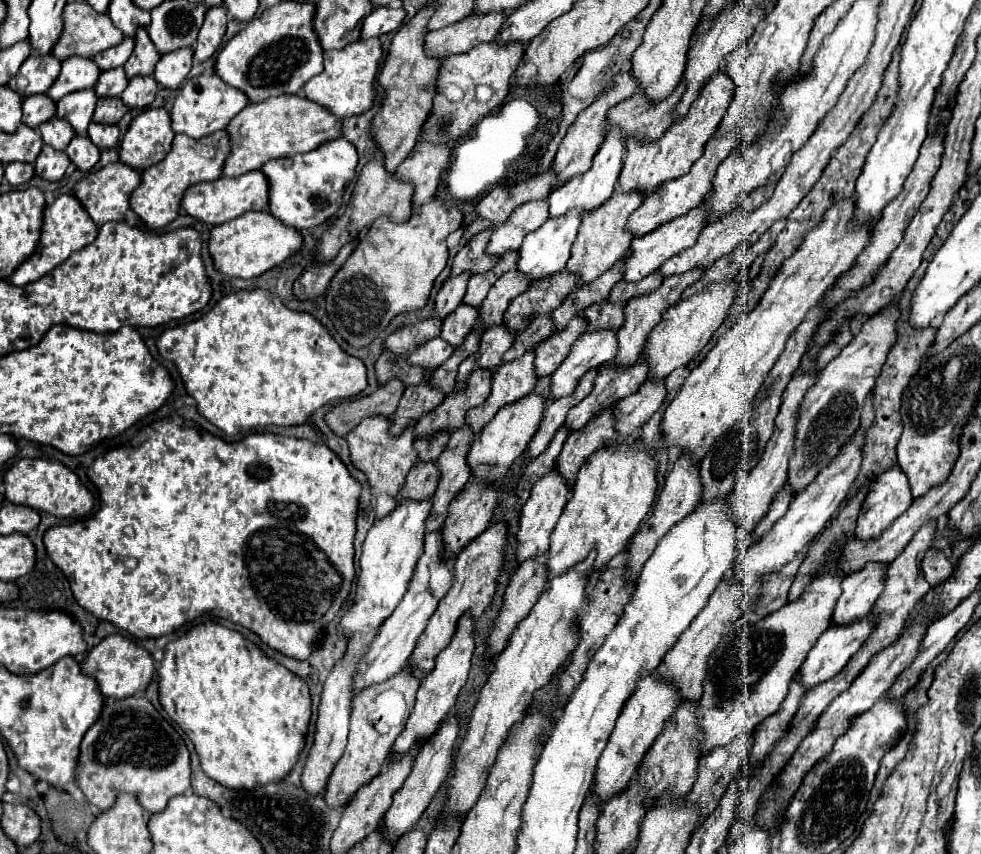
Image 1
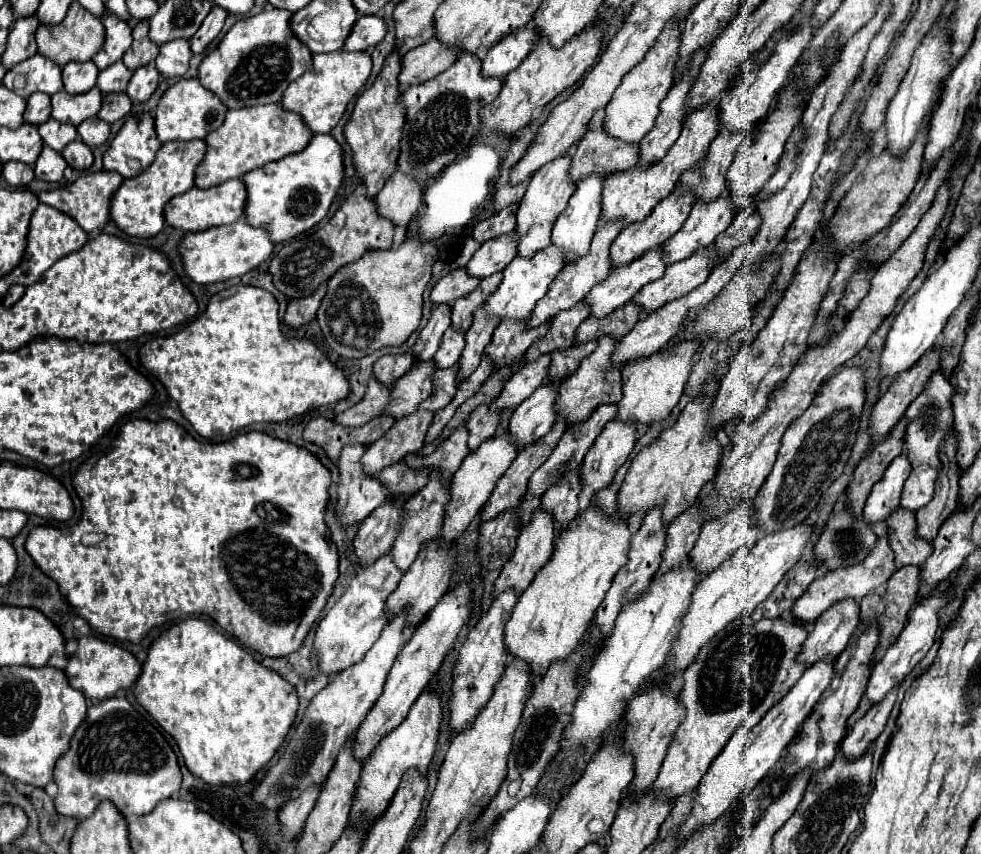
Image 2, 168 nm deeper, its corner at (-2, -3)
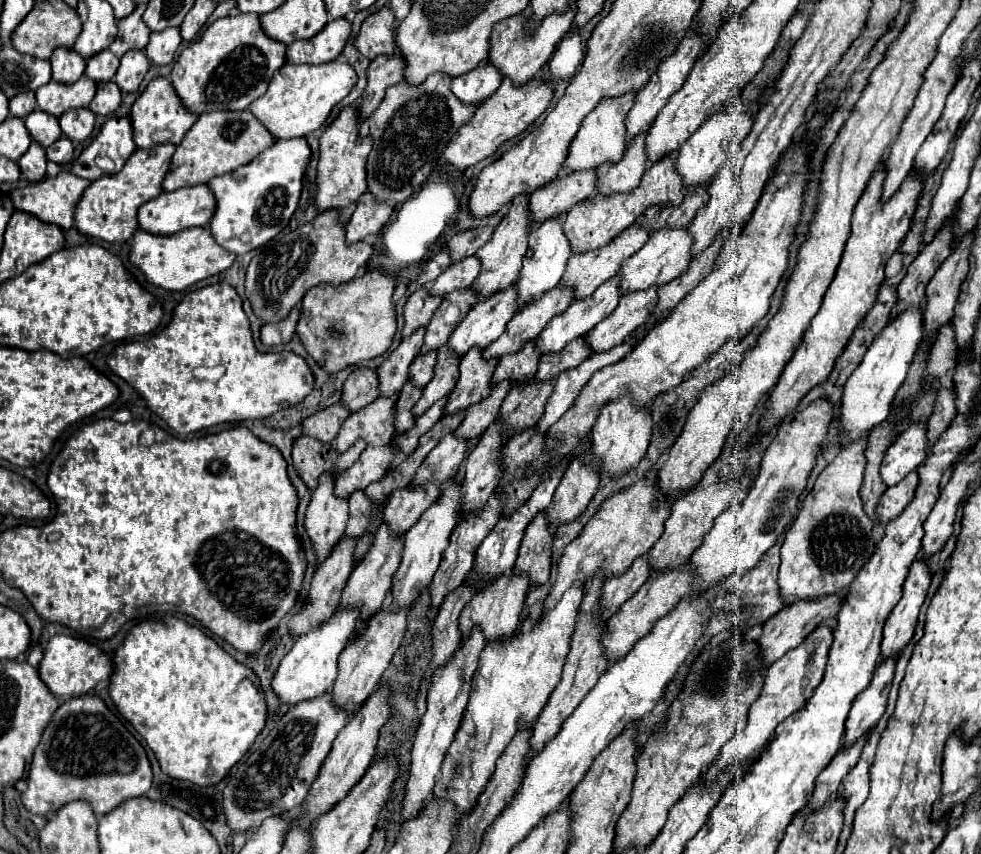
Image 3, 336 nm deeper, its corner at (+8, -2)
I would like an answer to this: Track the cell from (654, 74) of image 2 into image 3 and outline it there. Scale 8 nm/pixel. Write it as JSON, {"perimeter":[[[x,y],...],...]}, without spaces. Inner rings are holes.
{"perimeter":[[[627,93],[617,99],[607,99],[607,101],[603,99],[593,109],[593,113],[589,113],[589,117],[585,117],[581,129],[577,131],[577,137],[569,145],[569,155],[563,163],[561,175],[595,169],[603,163],[621,161],[621,157],[625,155],[625,123],[623,123],[623,119],[625,119],[627,111],[633,107],[633,99],[635,99],[635,93]]]}

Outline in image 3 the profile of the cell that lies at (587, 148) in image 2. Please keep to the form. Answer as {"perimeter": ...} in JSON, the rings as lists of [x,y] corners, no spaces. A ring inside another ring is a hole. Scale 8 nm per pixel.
{"perimeter":[[[577,171],[571,175],[563,175],[557,181],[533,191],[527,205],[533,227],[553,217],[561,217],[579,201],[593,197],[597,193],[595,181],[595,171]]]}

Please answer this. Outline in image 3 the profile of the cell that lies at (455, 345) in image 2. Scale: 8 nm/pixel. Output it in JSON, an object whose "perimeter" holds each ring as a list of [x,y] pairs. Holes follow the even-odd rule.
{"perimeter":[[[429,351],[425,355],[415,357],[411,363],[411,369],[409,369],[409,381],[419,389],[425,387],[433,377],[435,361],[437,361],[437,351]]]}

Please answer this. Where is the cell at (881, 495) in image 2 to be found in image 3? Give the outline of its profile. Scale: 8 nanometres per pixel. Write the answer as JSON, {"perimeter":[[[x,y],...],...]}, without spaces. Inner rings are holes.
{"perimeter":[[[913,423],[897,441],[887,449],[881,463],[881,477],[885,485],[897,485],[907,473],[915,471],[927,457],[927,425]]]}

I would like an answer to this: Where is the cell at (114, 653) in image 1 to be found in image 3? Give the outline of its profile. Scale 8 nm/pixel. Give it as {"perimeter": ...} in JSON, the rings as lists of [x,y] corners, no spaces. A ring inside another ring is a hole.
{"perimeter":[[[55,635],[43,649],[39,663],[39,677],[55,697],[81,697],[95,689],[97,683],[107,681],[113,673],[111,659],[95,645],[69,635]]]}

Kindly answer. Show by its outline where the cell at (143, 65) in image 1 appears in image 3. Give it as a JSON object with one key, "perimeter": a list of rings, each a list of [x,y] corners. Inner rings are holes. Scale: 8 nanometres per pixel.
{"perimeter":[[[139,3],[131,15],[117,21],[119,33],[117,33],[117,39],[109,45],[109,51],[113,51],[117,57],[125,55],[129,49],[145,49],[145,45],[149,43],[151,31],[141,19],[143,11],[145,11],[145,5]]]}

